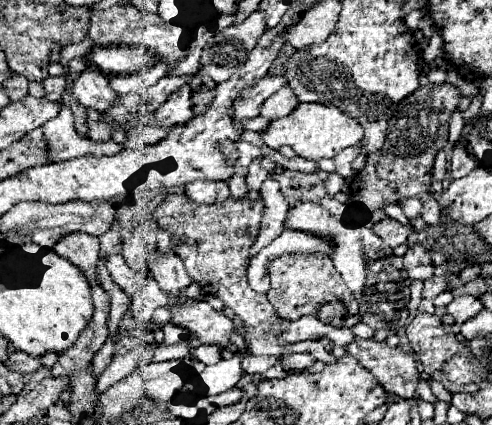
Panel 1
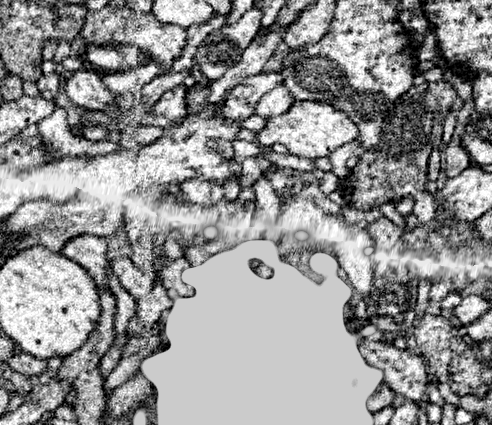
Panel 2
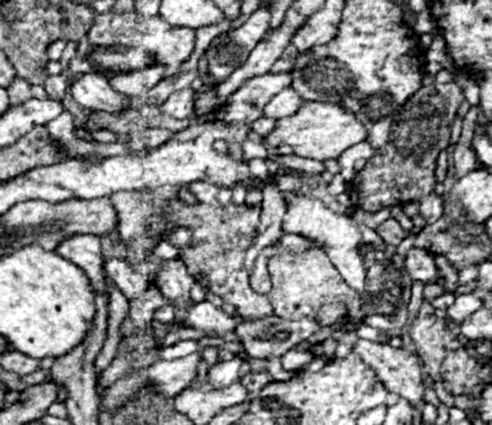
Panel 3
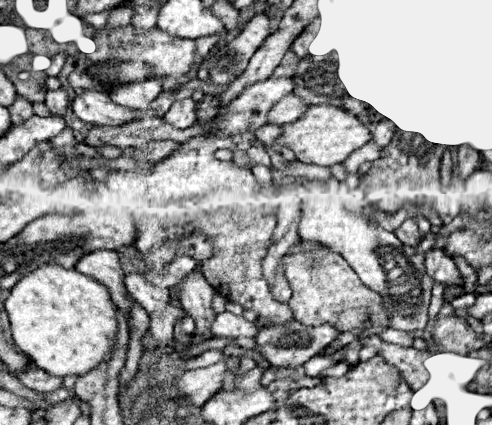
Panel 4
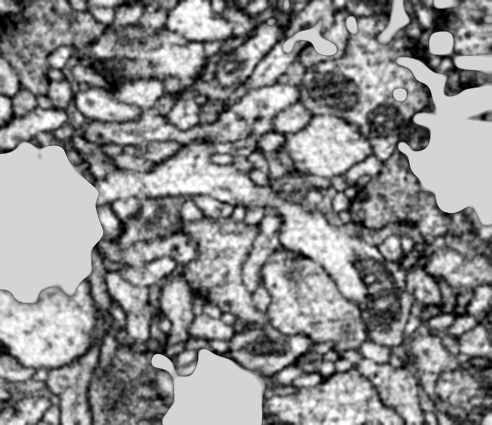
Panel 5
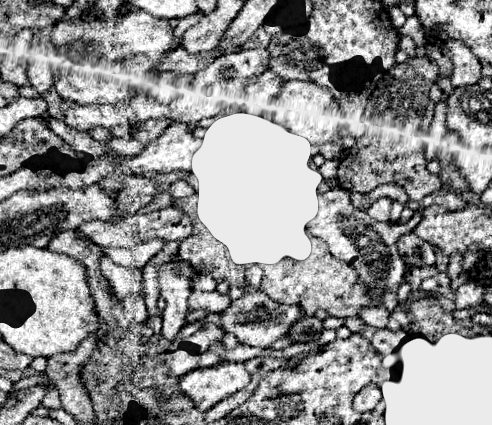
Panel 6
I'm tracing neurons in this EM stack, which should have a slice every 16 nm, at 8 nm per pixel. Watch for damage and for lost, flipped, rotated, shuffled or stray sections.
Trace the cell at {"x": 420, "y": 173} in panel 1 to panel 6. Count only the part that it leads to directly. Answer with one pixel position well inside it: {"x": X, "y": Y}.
{"x": 393, "y": 150}

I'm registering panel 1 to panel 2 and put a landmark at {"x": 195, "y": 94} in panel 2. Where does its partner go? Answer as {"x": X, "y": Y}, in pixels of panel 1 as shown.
{"x": 202, "y": 96}

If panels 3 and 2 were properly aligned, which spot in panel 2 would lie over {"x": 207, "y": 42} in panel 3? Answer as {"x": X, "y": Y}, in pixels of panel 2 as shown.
{"x": 200, "y": 40}

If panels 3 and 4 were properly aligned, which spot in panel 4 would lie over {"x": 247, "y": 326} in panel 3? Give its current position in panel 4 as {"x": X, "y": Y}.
{"x": 269, "y": 334}

